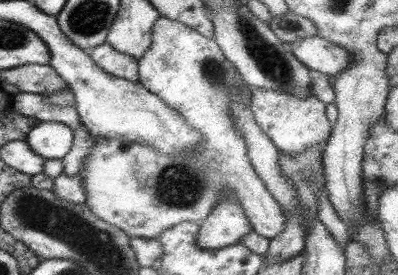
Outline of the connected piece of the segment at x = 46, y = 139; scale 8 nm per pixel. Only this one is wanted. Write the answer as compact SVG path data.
M53 121L38 122L24 140L35 154L45 160L60 160L73 143L71 129Z

